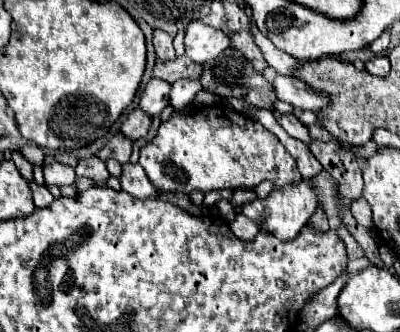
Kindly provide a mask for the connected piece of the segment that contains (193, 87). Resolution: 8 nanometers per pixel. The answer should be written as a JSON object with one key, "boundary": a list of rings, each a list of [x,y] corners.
{"boundary":[[[188,78],[176,80],[176,82],[172,84],[172,88],[170,88],[170,94],[168,94],[170,106],[172,106],[174,110],[186,108],[186,106],[194,100],[194,96],[196,96],[198,90],[202,90],[202,86],[198,86],[198,80],[188,80]]]}

